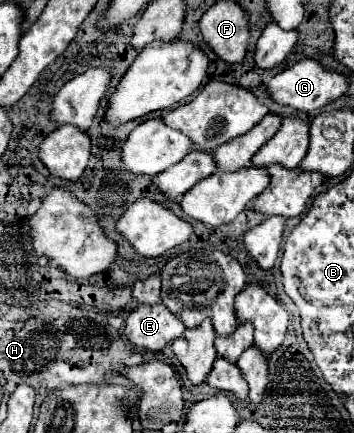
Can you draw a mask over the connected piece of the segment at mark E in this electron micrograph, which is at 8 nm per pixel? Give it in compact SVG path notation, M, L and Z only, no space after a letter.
M162 303L138 305L126 319L124 335L136 349L162 351L166 343L184 335L184 325Z

